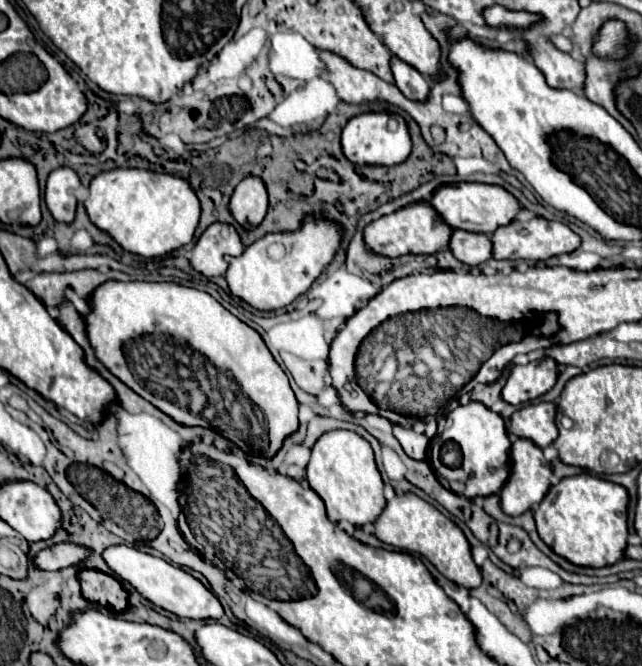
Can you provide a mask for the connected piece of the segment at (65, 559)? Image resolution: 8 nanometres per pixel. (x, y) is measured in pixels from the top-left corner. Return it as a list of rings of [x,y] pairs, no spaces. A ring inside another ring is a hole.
[[[59,543],[59,545],[53,545],[53,547],[43,549],[35,557],[35,563],[41,569],[55,571],[55,569],[63,569],[63,567],[73,567],[73,565],[85,563],[89,557],[91,557],[91,549],[87,549],[83,545]]]

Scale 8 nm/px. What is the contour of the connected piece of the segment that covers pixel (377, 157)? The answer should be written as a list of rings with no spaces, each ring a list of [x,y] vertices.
[[[369,111],[349,119],[341,135],[343,153],[351,163],[359,165],[397,165],[403,163],[411,153],[411,135],[401,115],[389,111]]]

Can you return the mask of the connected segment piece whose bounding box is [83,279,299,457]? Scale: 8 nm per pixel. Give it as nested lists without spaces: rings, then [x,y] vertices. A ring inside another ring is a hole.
[[[111,279],[101,283],[91,293],[89,301],[91,311],[83,315],[83,323],[95,357],[127,387],[173,417],[177,423],[211,427],[237,443],[245,453],[269,457],[279,451],[287,435],[297,431],[297,399],[289,387],[285,371],[275,361],[261,335],[229,313],[209,293],[171,281],[149,283]],[[205,365],[213,365],[215,373],[205,373],[203,377]],[[191,381],[199,381],[199,387],[191,389]]]

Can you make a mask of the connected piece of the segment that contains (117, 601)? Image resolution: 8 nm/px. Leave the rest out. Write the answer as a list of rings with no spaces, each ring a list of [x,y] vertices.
[[[81,569],[77,573],[77,579],[81,583],[81,593],[87,601],[105,609],[127,611],[129,593],[121,587],[121,583],[113,575],[93,569]]]

